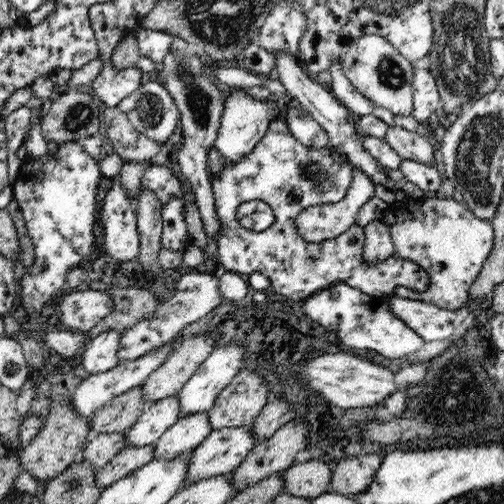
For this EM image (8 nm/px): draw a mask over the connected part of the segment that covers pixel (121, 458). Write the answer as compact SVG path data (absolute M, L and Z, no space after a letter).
M152 445L126 447L114 456L104 468L95 471L96 487L104 490L150 461L152 461Z

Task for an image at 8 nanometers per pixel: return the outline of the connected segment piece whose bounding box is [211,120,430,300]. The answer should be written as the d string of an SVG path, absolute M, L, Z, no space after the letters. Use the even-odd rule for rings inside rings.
M272 121L266 130L263 139L252 149L240 164L225 166L219 177L213 177L214 206L216 217L220 222L218 232L218 254L222 266L227 272L241 273L247 276L250 272L261 272L270 279L271 285L282 296L290 296L292 300L307 299L314 293L327 289L337 283L349 284L352 288L361 290L364 294L373 297L392 295L396 286L407 286L412 290L424 292L429 287L429 276L420 265L412 261L398 258L393 254L383 263L368 267L362 261L362 246L364 246L365 232L363 227L352 225L346 232L336 238L328 238L322 242L306 242L298 232L297 216L307 208L316 204L336 204L340 202L350 188L354 172L347 159L332 146L327 145L320 150L311 146L304 146L290 132L285 121ZM249 200L262 200L274 213L275 220L266 230L256 232L244 228L237 219L237 208Z

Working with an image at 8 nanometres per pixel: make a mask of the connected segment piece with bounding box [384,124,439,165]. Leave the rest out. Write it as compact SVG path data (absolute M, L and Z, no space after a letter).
M394 124L387 128L384 139L402 159L414 160L428 165L438 164L439 162L435 157L436 152L428 143L426 136L412 130Z

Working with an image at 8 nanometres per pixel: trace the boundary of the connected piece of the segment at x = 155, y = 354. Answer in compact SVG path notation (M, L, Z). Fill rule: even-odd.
M166 343L159 349L150 351L150 353L144 354L140 358L124 364L124 366L117 365L112 370L108 370L108 372L85 375L82 383L74 390L74 394L70 399L74 413L79 414L81 418L90 419L96 414L96 410L104 407L112 398L116 398L116 396L120 396L120 394L124 394L132 388L141 387L145 384L146 378L169 358L172 350L172 344Z

